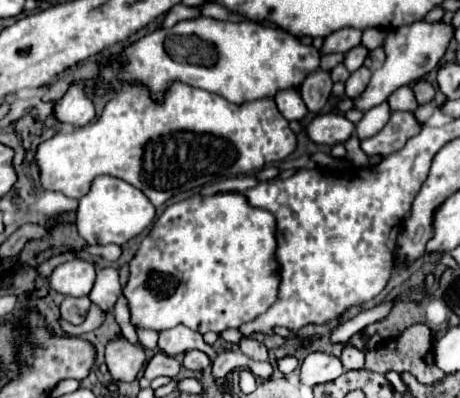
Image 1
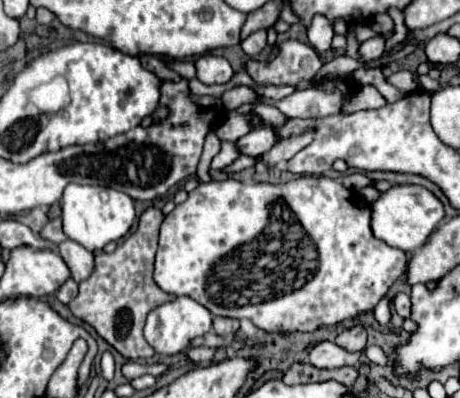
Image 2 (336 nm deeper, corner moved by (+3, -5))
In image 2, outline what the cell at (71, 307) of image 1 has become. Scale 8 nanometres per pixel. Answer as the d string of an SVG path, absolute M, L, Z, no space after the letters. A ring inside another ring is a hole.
M69 277L57 291L57 297L63 301L63 303L69 303L69 299L73 299L77 295L77 283Z

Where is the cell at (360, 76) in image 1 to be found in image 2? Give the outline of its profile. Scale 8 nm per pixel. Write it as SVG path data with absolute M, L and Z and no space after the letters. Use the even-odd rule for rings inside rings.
M375 35L367 41L363 41L361 45L361 59L363 61L371 61L371 59L377 59L381 57L385 51L385 37L383 35Z

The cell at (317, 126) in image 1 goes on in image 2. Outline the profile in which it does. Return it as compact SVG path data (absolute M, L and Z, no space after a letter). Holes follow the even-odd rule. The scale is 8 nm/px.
M249 131L247 135L243 135L237 141L237 151L241 155L249 155L249 157L257 157L265 151L269 151L269 147L273 147L277 143L277 139L273 139L273 135L269 135L269 131Z

